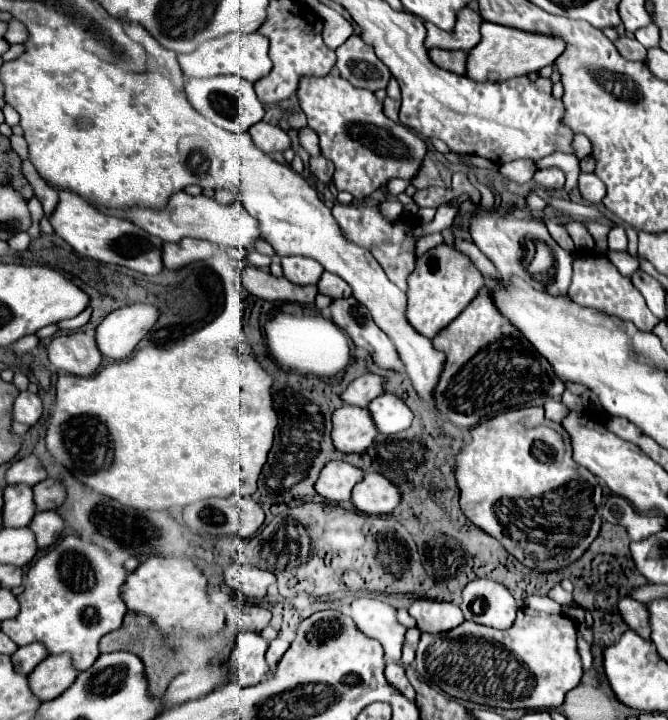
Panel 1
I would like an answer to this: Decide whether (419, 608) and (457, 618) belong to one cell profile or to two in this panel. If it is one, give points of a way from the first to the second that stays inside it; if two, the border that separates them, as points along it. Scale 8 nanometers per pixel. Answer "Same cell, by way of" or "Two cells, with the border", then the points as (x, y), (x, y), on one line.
Same cell, by way of (436, 617)

